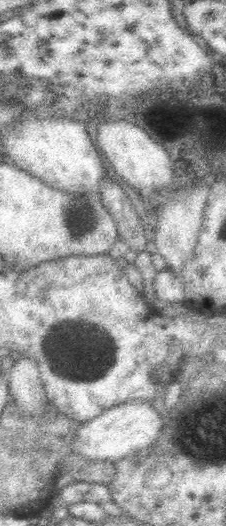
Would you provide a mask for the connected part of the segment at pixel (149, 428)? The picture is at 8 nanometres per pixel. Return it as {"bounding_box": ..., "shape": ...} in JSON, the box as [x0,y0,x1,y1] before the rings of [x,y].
{"bounding_box":[73,401,163,461],"shape":[[[129,401],[125,405],[115,405],[113,409],[101,413],[93,421],[83,423],[77,429],[77,437],[73,439],[73,451],[91,459],[107,459],[107,461],[119,461],[123,457],[135,455],[141,449],[147,449],[155,439],[157,433],[163,429],[163,421],[159,413],[145,401]]]}

